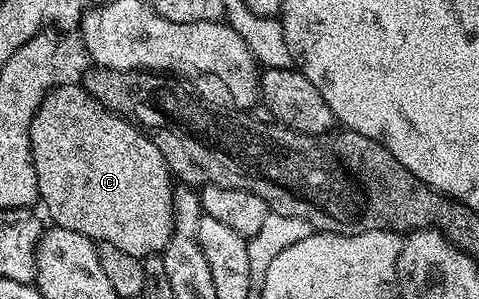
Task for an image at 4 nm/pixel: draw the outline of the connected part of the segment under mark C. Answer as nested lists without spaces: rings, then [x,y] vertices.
[[[69,82],[66,86],[61,84],[54,85],[49,94],[43,100],[43,104],[39,104],[39,108],[35,112],[35,116],[31,120],[31,128],[29,129],[31,136],[31,152],[33,153],[33,163],[35,164],[35,176],[37,177],[37,196],[40,205],[45,205],[45,210],[49,213],[49,222],[54,226],[62,226],[63,228],[71,228],[71,232],[79,232],[83,236],[93,239],[96,243],[106,242],[107,244],[115,244],[120,251],[130,253],[131,256],[144,260],[150,256],[157,256],[164,251],[165,245],[171,240],[173,235],[173,192],[175,189],[175,178],[171,175],[171,168],[167,164],[167,160],[163,156],[163,152],[159,152],[159,148],[155,148],[155,144],[145,133],[144,129],[134,124],[128,117],[115,114],[107,109],[102,102],[95,100],[95,96],[91,96],[84,88],[84,85]]]

